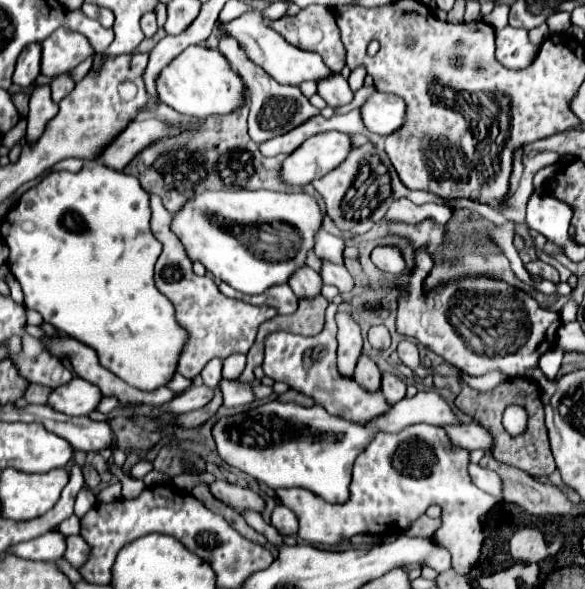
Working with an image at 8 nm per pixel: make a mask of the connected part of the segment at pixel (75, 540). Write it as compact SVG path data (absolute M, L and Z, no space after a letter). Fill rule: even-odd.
M69 535L65 537L65 543L67 543L67 551L65 551L65 559L73 565L73 567L79 567L87 561L89 557L89 545L83 541L83 537L79 535Z

